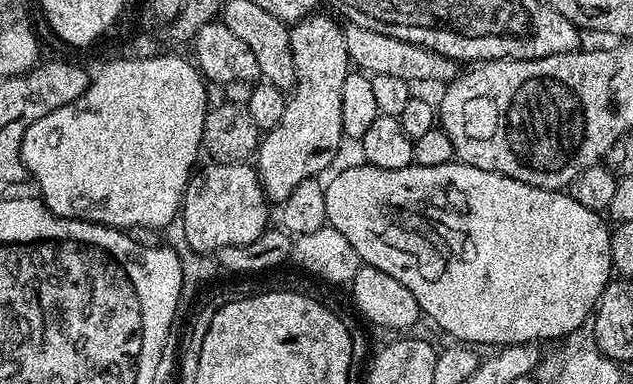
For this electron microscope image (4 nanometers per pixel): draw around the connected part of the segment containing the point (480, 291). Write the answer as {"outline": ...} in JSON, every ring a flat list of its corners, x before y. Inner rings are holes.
{"outline":[[452,161,445,165,429,165,405,169,381,169,370,165,363,167,347,167,332,177,326,184,325,213,328,224,357,249,360,260,366,266,381,269,381,273,389,273,389,277,397,277,409,293,419,302,420,312,427,315,443,331,452,335,452,340,462,341,467,345,479,343,495,343,494,345,510,345,513,343,538,344,538,339,559,339,562,335,571,335,583,322,588,322,594,312,603,290,612,282,611,266,611,231,603,224,604,216,593,209,585,209,566,190,546,191,533,185,525,185,516,179,510,179,497,173,489,173,485,169,473,169,473,165,465,165]]}

